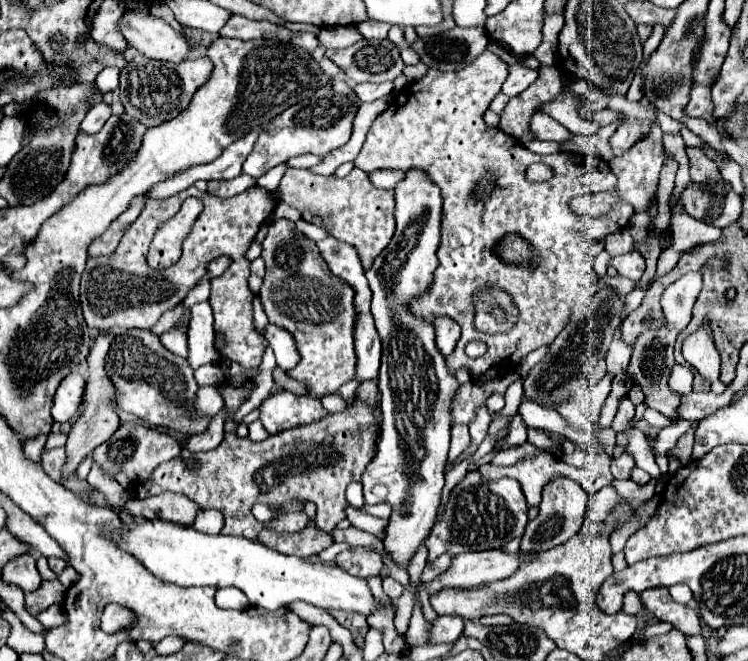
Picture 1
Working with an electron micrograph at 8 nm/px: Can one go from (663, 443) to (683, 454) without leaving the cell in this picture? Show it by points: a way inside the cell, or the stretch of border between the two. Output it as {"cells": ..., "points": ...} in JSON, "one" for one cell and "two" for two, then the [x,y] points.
{"cells":"two","points":[[666,456],[666,453],[678,443],[678,439],[692,428],[692,424]]}

